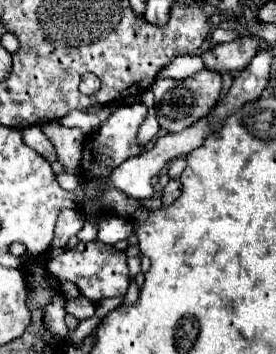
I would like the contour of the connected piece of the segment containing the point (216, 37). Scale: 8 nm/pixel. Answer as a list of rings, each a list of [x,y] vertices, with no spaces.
[[[216,28],[211,34],[211,41],[214,44],[221,44],[230,42],[238,37],[238,33],[232,32],[232,29],[224,30],[222,28]]]

